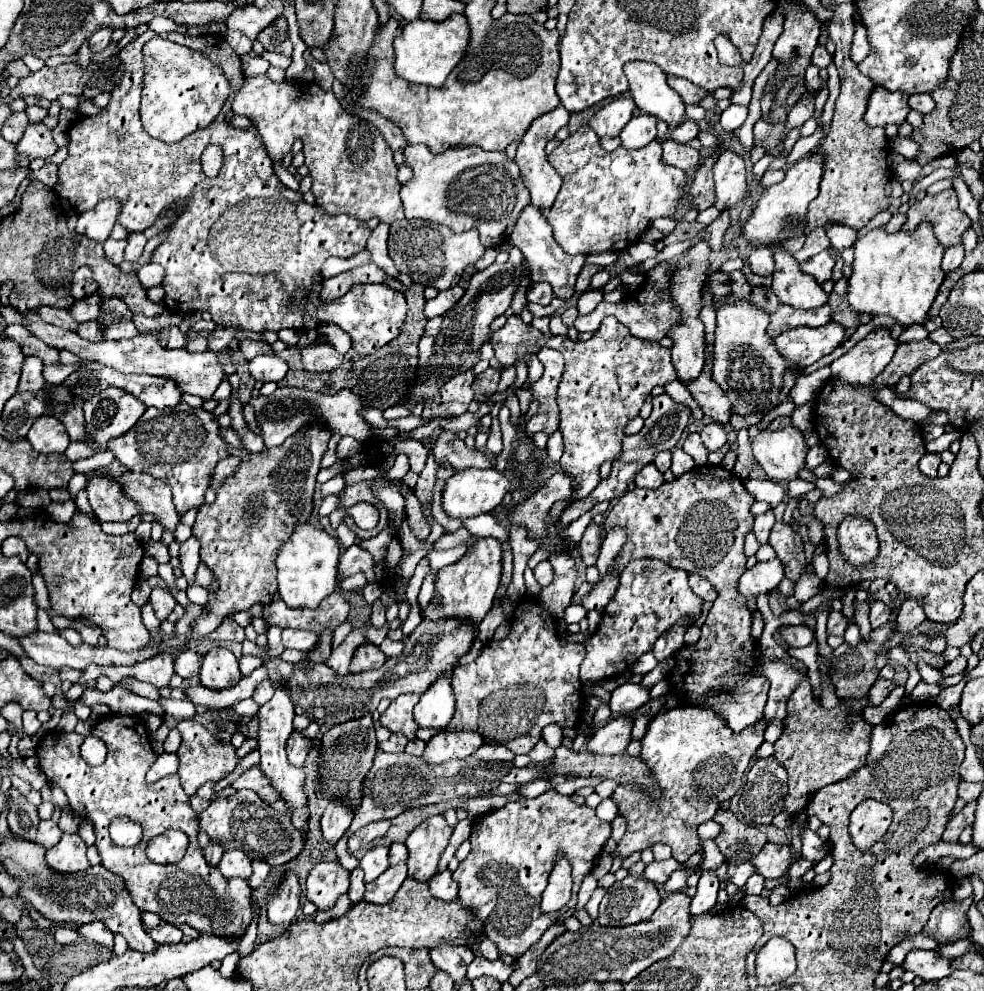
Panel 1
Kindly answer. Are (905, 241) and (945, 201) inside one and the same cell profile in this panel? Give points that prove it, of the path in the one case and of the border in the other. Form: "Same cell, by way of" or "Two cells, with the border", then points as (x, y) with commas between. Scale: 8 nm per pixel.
Two cells, with the border (901, 231), (915, 230), (918, 224), (927, 221), (933, 227), (936, 238), (938, 238), (940, 244), (945, 249)

